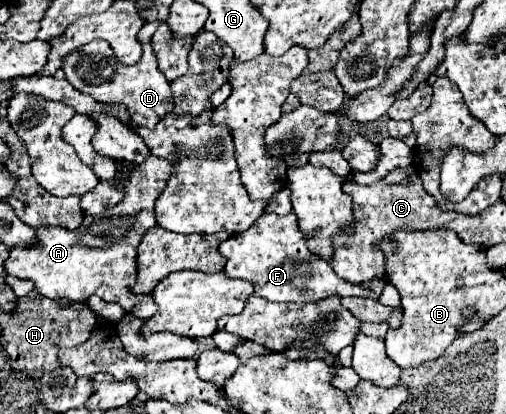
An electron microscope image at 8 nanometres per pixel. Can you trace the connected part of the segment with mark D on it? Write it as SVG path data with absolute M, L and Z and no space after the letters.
M146 23L146 25L150 25L150 33L146 31L148 27L144 27L138 35L138 41L142 43L144 53L142 53L142 59L136 65L126 67L126 65L116 63L108 43L102 41L102 39L96 39L96 41L84 45L82 49L66 55L64 61L62 61L62 71L66 73L66 79L78 91L92 95L98 101L124 103L136 125L154 127L168 111L172 111L174 99L172 99L172 91L170 91L170 85L168 85L166 77L160 73L160 69L156 65L156 57L154 57L152 45L150 45L150 35L156 31L158 23Z

